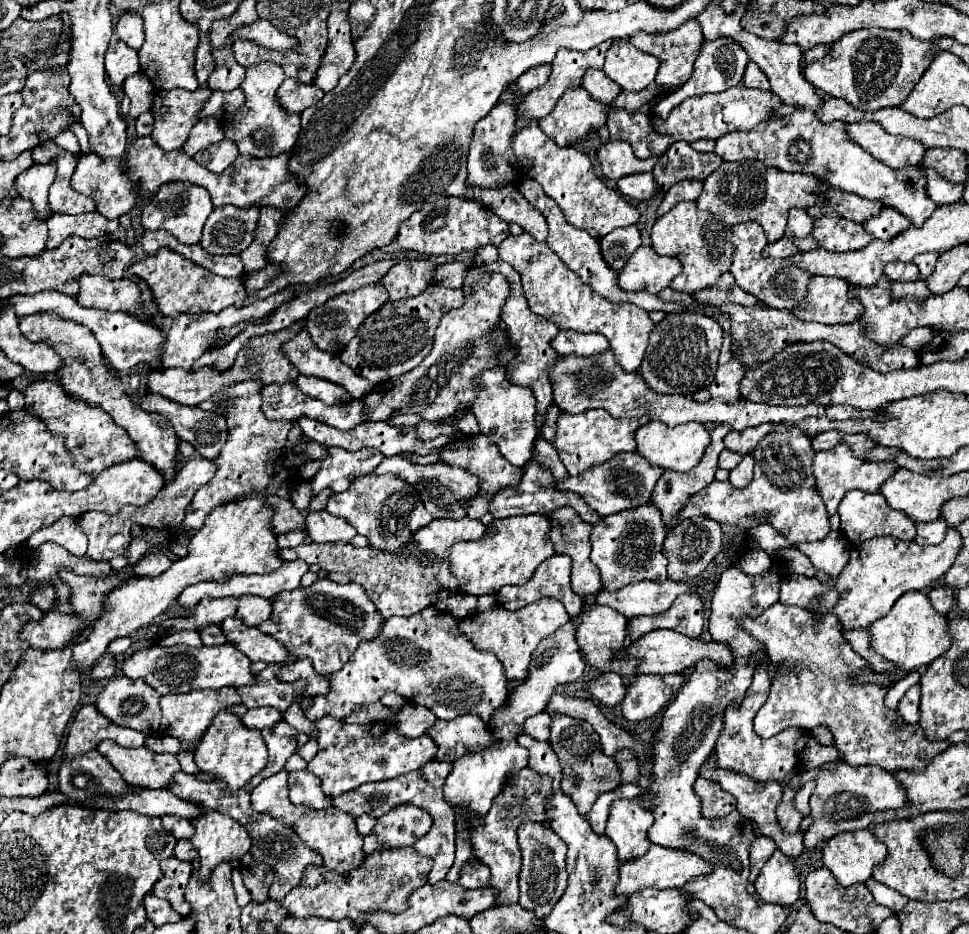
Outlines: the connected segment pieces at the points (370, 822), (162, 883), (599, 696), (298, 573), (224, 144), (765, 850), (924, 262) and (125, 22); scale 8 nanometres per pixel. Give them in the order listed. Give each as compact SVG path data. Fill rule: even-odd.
M361 814L359 818L357 818L357 830L359 830L359 834L361 836L367 836L369 832L371 832L371 828L375 826L375 818L371 818L371 814Z
M171 856L171 858L167 858L167 862L161 862L161 870L163 870L163 878L155 884L153 894L157 898L167 900L171 904L171 908L175 912L179 912L181 916L187 916L189 906L183 898L183 892L191 878L191 864L179 862L175 856Z
M615 672L603 674L595 682L591 682L587 686L587 690L603 706L617 706L617 704L623 702L623 698L627 694L627 686L623 684L623 678Z
M303 560L283 562L281 568L269 574L251 574L251 576L233 576L225 582L199 582L187 586L179 596L179 606L193 608L201 598L223 598L223 596L241 596L257 594L263 598L273 598L279 592L299 588L301 576L309 570L309 564Z
M221 140L217 144L211 144L203 150L199 150L195 154L195 160L211 172L223 172L237 156L239 156L239 150L237 150L235 142Z
M759 836L751 844L751 850L749 850L749 858L751 858L751 874L749 874L749 878L751 878L751 882L757 880L761 868L765 866L767 858L771 858L775 848L777 848L775 842L771 842L771 838L763 838L763 836Z
M921 254L919 258L915 258L915 264L921 270L921 280L927 280L931 276L931 272L935 270L937 258L939 258L939 254Z
M125 12L125 14L119 16L115 32L117 32L119 40L123 40L131 48L139 50L141 44L143 44L143 38L145 38L145 34L143 34L143 18L139 14L135 14L135 12Z

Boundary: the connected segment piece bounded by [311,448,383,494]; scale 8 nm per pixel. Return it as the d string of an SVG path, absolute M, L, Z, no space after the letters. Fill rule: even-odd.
M329 448L327 460L323 460L319 472L311 478L313 494L323 488L333 488L333 492L343 492L349 484L363 474L371 474L383 456L377 450L359 450L359 454L347 454L347 450Z

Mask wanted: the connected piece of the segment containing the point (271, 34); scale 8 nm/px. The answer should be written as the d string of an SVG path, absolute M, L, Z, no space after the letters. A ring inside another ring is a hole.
M257 20L253 22L251 26L243 28L243 30L237 30L235 36L237 38L247 38L247 40L253 40L255 44L263 46L263 48L269 48L269 50L287 50L287 48L297 48L295 46L295 40L293 38L287 38L287 34L281 34L271 22L267 20Z

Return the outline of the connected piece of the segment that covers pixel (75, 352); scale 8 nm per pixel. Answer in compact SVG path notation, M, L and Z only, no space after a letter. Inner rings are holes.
M41 312L41 314L29 314L29 316L19 318L19 328L27 340L45 342L63 358L63 370L57 370L55 374L59 378L61 388L67 394L71 394L71 398L79 398L79 400L87 402L89 406L97 406L97 408L105 410L107 414L111 414L115 424L123 426L127 430L129 438L135 442L137 458L155 466L163 474L165 482L171 482L175 478L179 440L173 432L171 422L163 414L149 414L149 412L141 410L129 398L121 378L117 378L115 372L105 364L101 344L97 342L95 334L87 326L77 324L77 322L67 322L65 318L61 318L57 314Z

